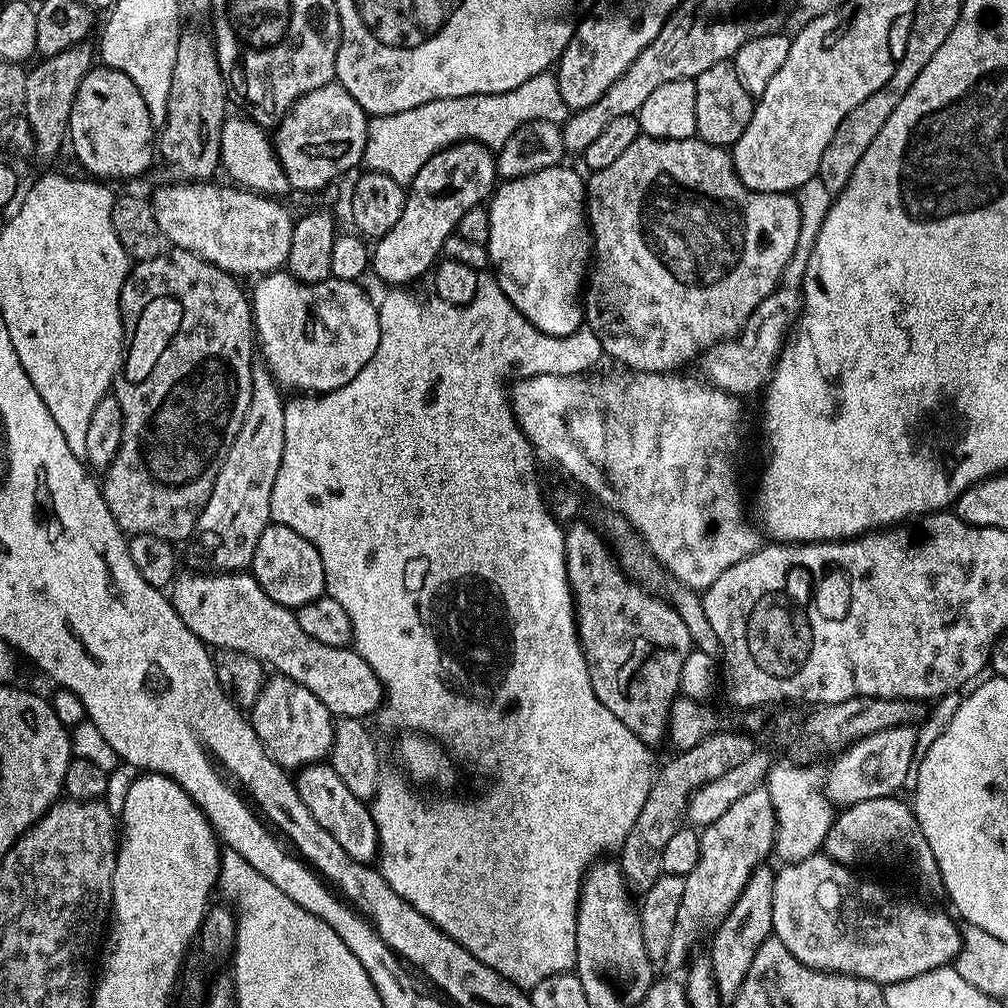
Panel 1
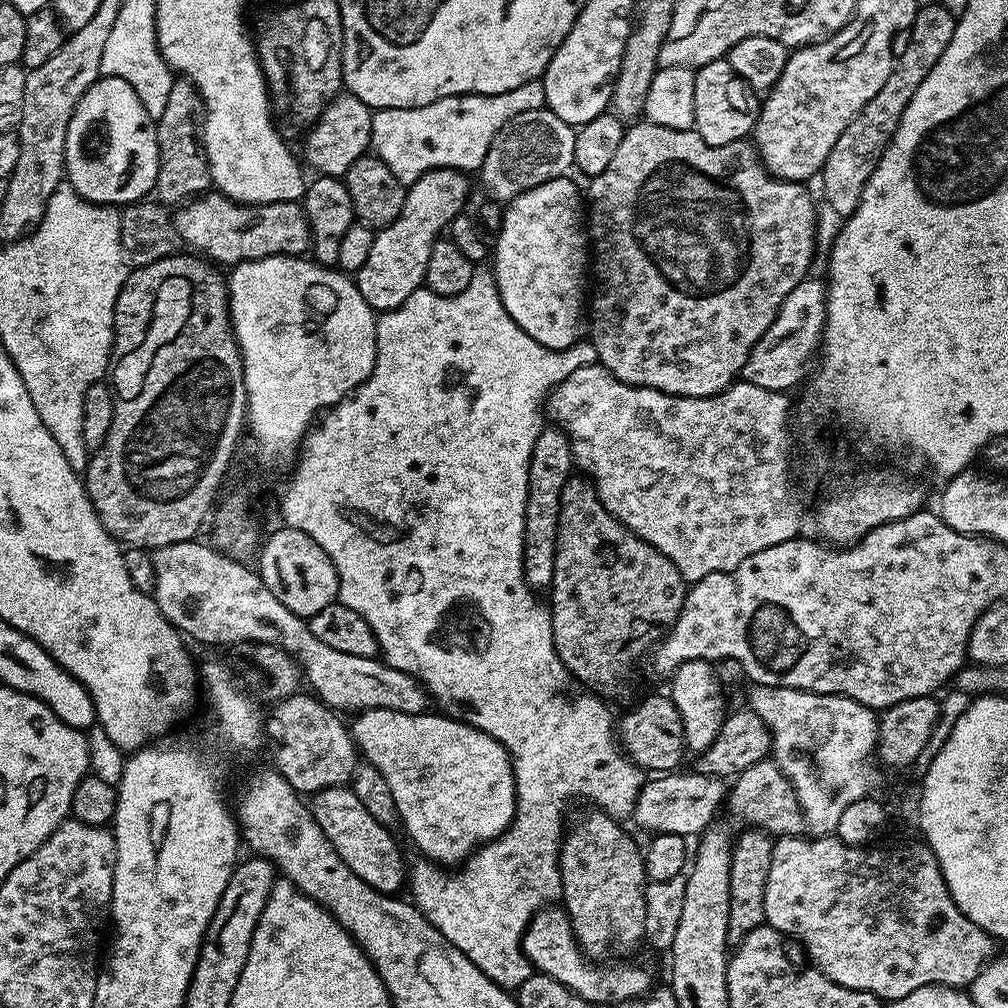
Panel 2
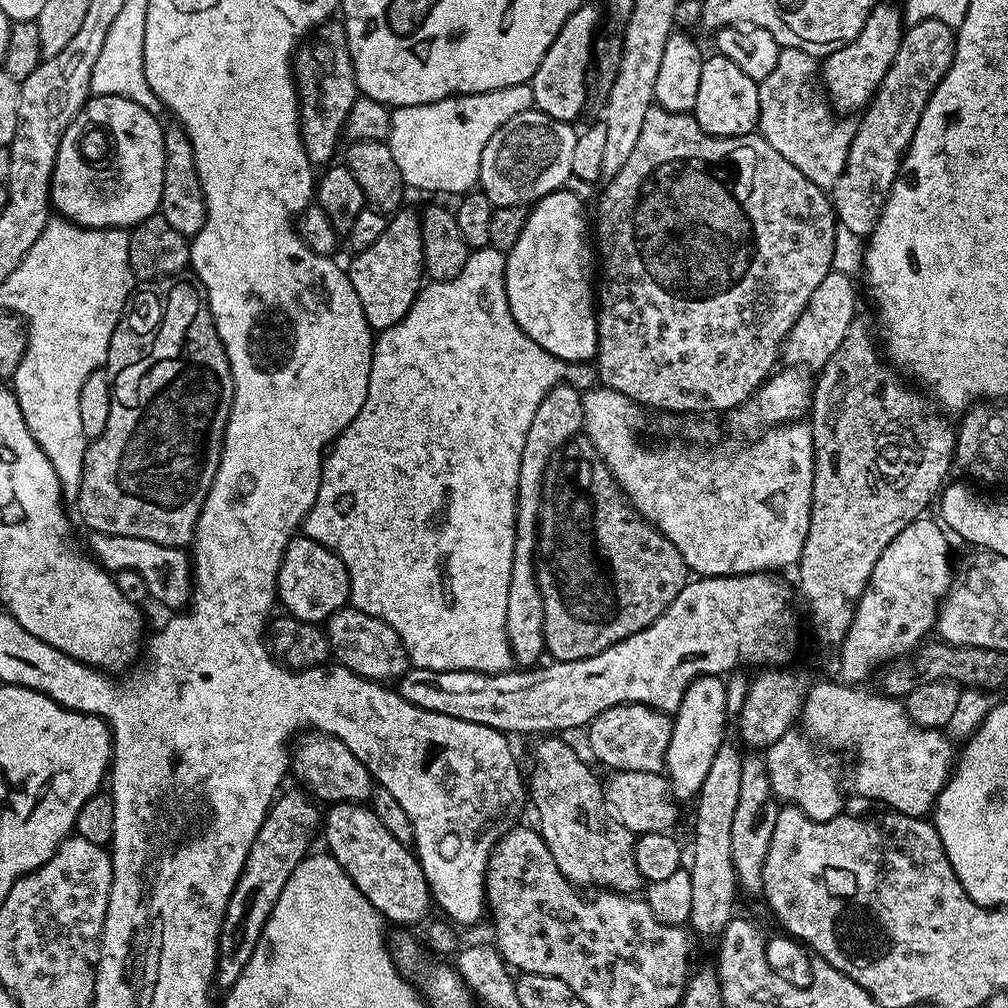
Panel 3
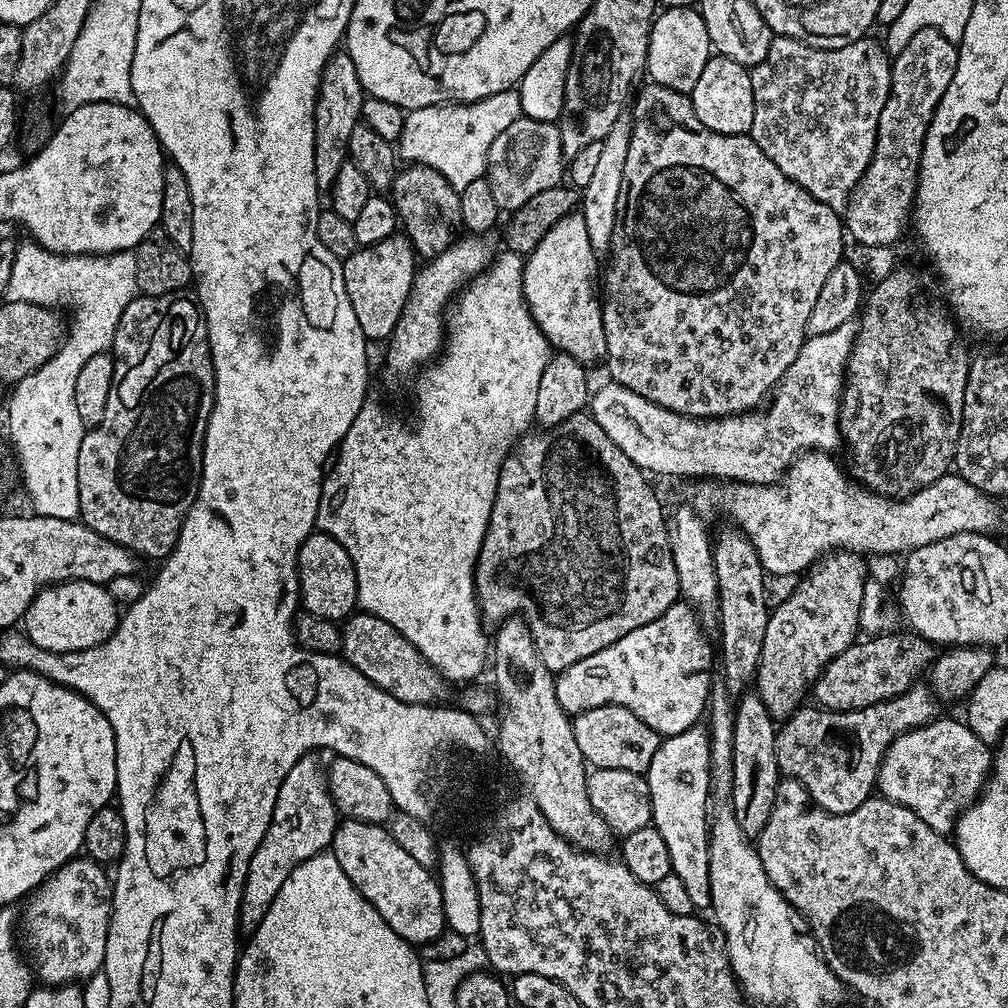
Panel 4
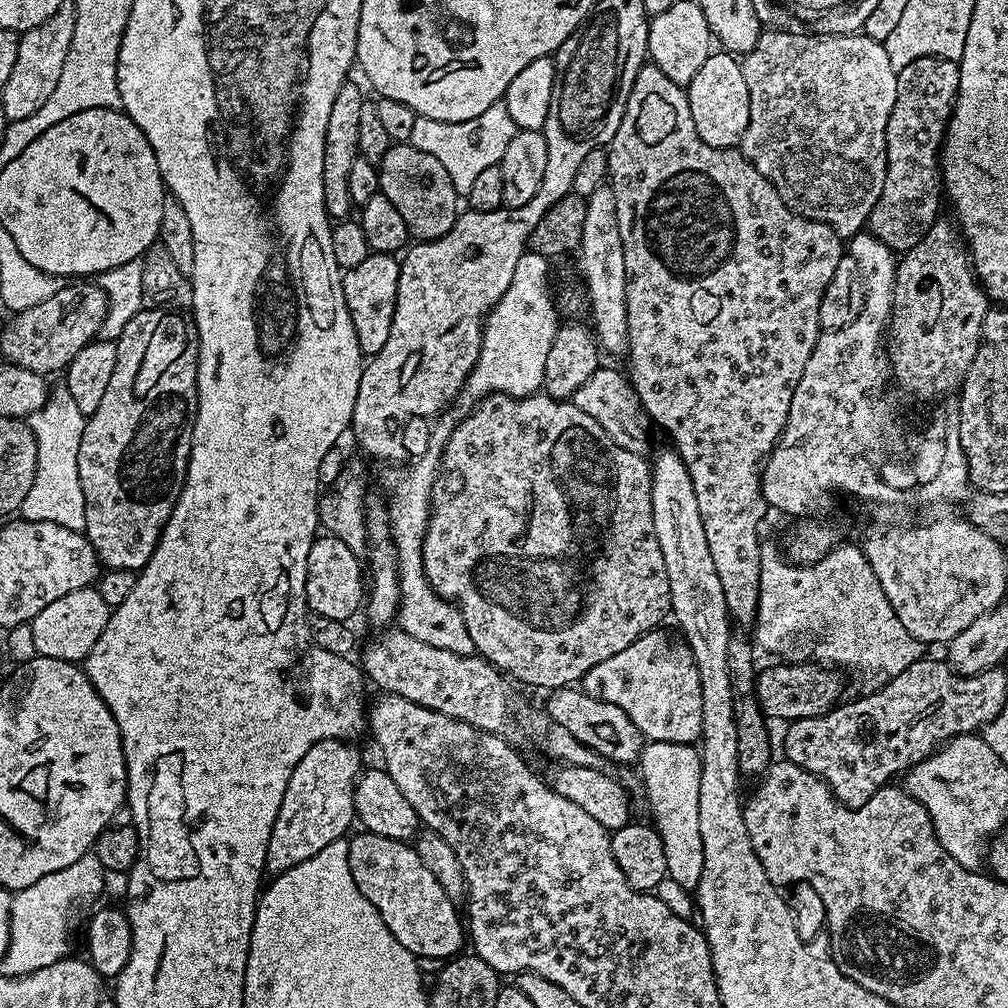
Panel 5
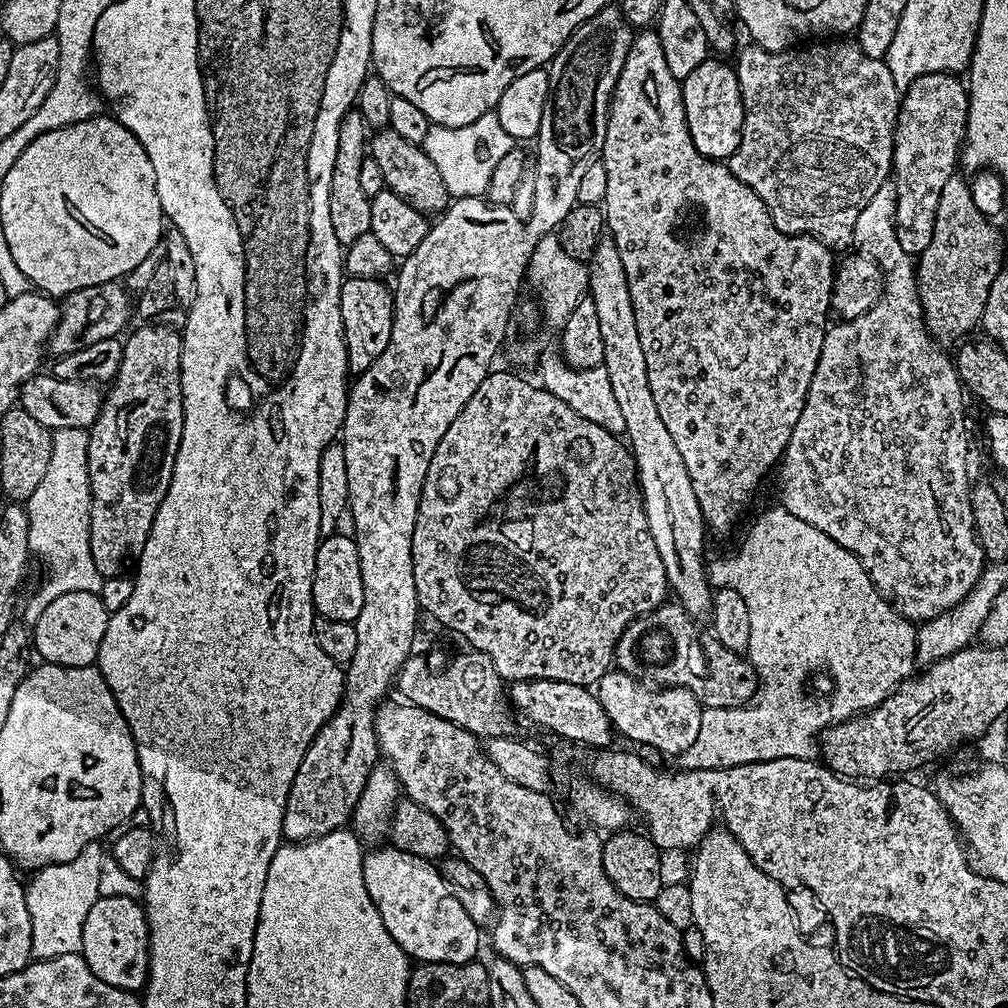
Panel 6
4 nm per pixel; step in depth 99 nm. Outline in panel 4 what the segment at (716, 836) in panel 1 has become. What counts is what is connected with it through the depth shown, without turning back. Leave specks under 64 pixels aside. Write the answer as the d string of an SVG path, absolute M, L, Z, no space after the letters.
M917 682L901 696L878 702L876 705L855 709L853 712L830 712L819 706L801 707L779 725L776 734L778 766L785 777L803 782L813 804L824 812L837 816L858 810L873 795L880 779L880 764L884 755L903 732L921 728L923 724L937 719L938 701L927 683Z

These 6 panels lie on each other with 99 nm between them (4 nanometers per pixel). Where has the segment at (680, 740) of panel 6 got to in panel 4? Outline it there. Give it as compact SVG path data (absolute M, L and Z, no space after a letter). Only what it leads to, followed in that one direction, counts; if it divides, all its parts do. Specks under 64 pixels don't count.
M677 602L670 606L670 610L654 618L654 622L646 622L646 626L630 630L630 634L606 646L606 650L598 650L598 654L590 654L590 658L574 662L574 666L556 676L556 697L562 710L575 714L594 706L617 704L638 714L638 718L642 718L642 722L662 738L681 734L687 728L699 725L708 707L708 694L714 682L714 677L708 673L712 664L714 668L714 648L708 645L700 623L701 617L687 603Z

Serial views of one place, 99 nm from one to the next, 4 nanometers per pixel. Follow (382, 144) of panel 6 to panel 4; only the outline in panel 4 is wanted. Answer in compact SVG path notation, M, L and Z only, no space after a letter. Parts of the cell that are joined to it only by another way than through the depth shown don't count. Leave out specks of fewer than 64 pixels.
M421 164L401 167L392 183L390 199L396 208L399 227L416 249L417 257L438 256L456 243L462 228L460 194L450 186L450 182L446 182L446 178L442 178L442 174Z

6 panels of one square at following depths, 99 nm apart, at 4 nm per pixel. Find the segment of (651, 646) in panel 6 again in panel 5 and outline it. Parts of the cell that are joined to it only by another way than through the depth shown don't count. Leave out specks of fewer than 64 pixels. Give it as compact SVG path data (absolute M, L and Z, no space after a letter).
M776 662L773 668L759 669L756 677L756 698L760 701L760 709L765 717L773 721L776 719L791 722L824 716L841 703L839 675L841 673L835 667L821 666L815 662L796 662L791 666Z

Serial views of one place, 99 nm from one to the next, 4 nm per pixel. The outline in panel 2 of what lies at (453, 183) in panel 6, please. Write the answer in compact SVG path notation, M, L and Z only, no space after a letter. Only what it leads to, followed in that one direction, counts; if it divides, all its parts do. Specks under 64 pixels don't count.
M531 80L509 92L493 96L447 96L438 102L430 102L421 108L378 108L372 113L371 151L394 173L394 178L404 185L418 182L422 174L435 168L458 168L465 174L480 170L494 136L506 122L523 111L536 111L544 108L544 85L540 80Z

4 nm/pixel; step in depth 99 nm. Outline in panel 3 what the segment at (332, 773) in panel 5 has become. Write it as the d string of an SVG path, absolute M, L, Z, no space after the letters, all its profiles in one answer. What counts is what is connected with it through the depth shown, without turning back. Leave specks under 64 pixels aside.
M295 791L288 792L285 796L277 795L273 799L272 806L246 854L242 874L230 894L216 951L214 984L217 989L232 988L234 982L238 982L242 970L246 970L246 962L250 962L250 954L254 954L254 946L258 946L258 938L262 938L262 930L282 894L282 886L286 886L294 870L309 855L311 848L308 847L321 831L322 812L321 809L316 809L317 801L307 791Z

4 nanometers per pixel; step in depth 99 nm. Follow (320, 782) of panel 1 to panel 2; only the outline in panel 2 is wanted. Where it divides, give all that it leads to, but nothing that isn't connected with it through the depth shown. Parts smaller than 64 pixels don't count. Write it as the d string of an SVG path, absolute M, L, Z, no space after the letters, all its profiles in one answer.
M351 787L324 788L311 797L310 807L312 817L318 822L322 834L334 846L334 850L350 866L362 882L374 886L374 890L389 894L399 893L400 887L406 884L406 864L404 868L404 856L396 845L396 840L391 836L389 829L378 822L358 802L358 797L352 793Z

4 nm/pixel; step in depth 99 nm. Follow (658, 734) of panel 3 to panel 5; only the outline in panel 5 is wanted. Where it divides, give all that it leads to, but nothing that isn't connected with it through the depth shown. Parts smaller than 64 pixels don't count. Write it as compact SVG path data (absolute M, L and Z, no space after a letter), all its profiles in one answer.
M576 686L557 688L549 696L552 697L548 700L546 714L554 718L558 726L570 730L570 734L574 734L578 742L590 746L590 750L598 753L604 761L612 763L613 760L616 764L632 765L639 761L646 737L640 733L638 726L634 726L634 722L630 722L625 712L618 710L618 706L594 698L590 693Z

